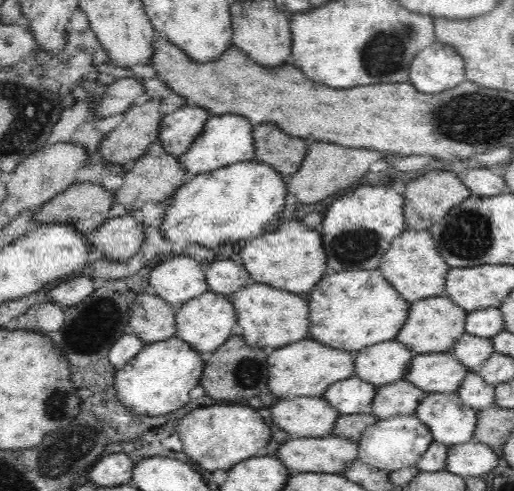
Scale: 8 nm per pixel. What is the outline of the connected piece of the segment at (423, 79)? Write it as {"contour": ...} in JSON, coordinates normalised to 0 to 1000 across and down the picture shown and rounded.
{"contour":[[[848,84],[804,120],[796,167],[821,189],[848,191],[907,165],[905,145],[901,116],[877,92]]]}

